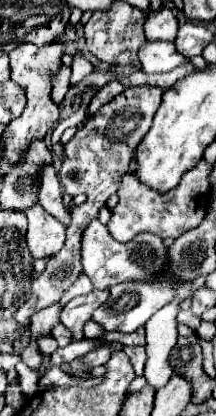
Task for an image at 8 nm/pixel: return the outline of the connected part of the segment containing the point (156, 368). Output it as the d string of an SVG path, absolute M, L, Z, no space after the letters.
M182 284L178 288L178 298L172 304L160 308L144 326L146 328L146 352L148 352L144 378L154 388L164 386L172 376L168 356L178 336L176 332L176 314L180 312L178 304L186 296L190 296L190 284Z

